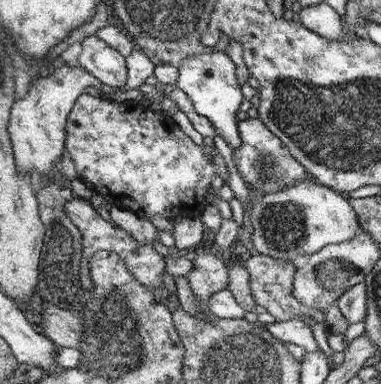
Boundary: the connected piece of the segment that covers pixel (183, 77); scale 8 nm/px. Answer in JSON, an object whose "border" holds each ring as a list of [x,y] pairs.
{"border":[[[213,52],[213,54],[189,56],[187,60],[183,60],[183,64],[177,70],[179,70],[177,72],[179,76],[177,76],[177,82],[173,84],[173,88],[179,88],[185,92],[195,114],[199,114],[211,122],[215,136],[225,140],[225,144],[231,150],[239,148],[239,144],[243,144],[243,136],[239,134],[239,122],[235,120],[235,116],[245,98],[241,94],[241,86],[237,86],[237,82],[235,82],[235,64],[227,58],[227,54]]]}

